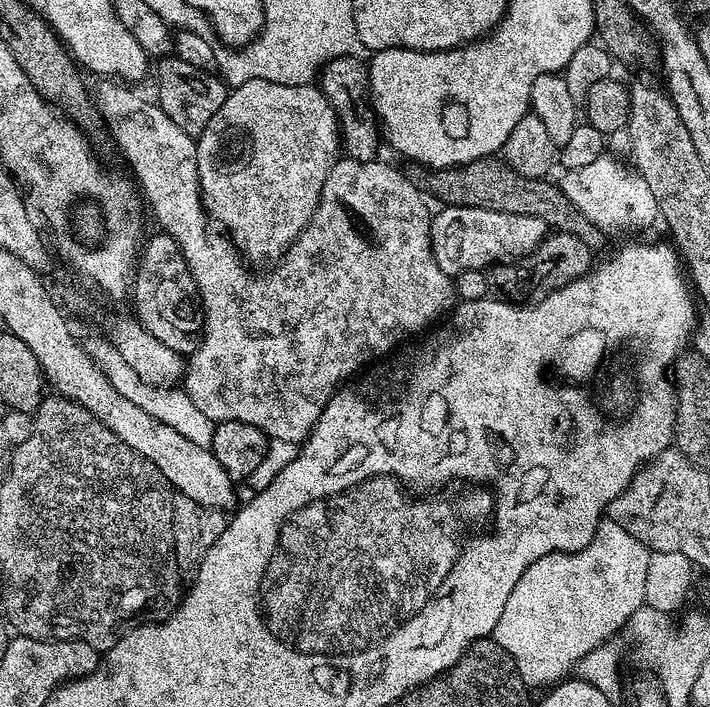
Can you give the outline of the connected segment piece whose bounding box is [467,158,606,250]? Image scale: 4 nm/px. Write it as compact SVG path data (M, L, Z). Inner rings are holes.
M492 158L487 161L488 168L477 167L472 176L472 188L468 192L467 203L472 206L483 206L490 210L509 212L519 216L533 216L547 220L553 229L568 232L572 236L582 238L586 246L599 250L604 244L606 233L594 224L588 217L584 217L570 201L565 198L555 183L547 184L547 179L526 178L518 174L504 163L503 159Z

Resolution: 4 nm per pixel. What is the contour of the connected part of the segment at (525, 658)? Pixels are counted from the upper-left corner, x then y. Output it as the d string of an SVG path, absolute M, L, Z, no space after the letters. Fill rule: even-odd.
M605 518L601 520L594 538L582 550L578 550L577 552L551 552L542 558L538 558L529 566L526 574L522 574L522 578L518 578L514 590L510 590L510 598L506 598L506 606L502 606L502 618L498 618L498 626L494 633L494 638L498 642L498 646L502 646L502 650L506 650L506 654L510 654L514 658L518 674L524 679L525 684L529 686L535 686L535 684L548 684L547 686L552 686L557 682L563 681L575 669L578 661L586 658L586 654L590 654L605 642L611 641L608 639L619 628L621 631L627 625L628 619L638 609L645 607L646 568L650 561L649 553L650 550L647 546L642 542L638 542L638 538L634 538L634 534L626 534L626 530L622 530L622 526L618 526L618 522Z

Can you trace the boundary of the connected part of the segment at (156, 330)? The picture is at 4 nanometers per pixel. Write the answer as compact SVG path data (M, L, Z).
M157 231L156 240L145 239L138 263L134 268L134 315L140 325L162 346L181 354L191 354L200 345L202 335L202 308L198 303L196 283L186 266L180 247L166 231Z

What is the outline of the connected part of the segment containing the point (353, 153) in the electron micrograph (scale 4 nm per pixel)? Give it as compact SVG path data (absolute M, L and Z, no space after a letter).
M360 56L334 58L320 69L318 87L340 119L343 155L349 160L358 162L370 162L377 159L376 151L379 150L380 144L382 148L382 132L378 127L376 114L372 111L368 95L367 63Z

